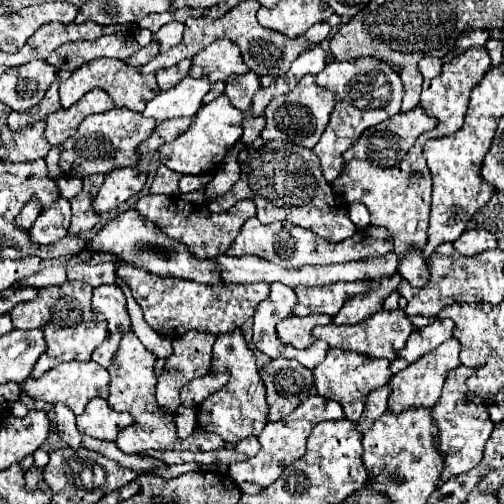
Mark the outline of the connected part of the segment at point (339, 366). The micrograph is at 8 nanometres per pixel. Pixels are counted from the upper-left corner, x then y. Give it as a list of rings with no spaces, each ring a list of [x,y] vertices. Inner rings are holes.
[[[330,349],[324,363],[314,369],[314,385],[318,389],[318,395],[332,399],[332,401],[338,401],[344,409],[346,419],[354,422],[360,418],[364,411],[366,395],[372,389],[384,387],[390,377],[392,377],[392,371],[390,371],[386,359],[370,361],[358,353],[342,351],[342,349]]]

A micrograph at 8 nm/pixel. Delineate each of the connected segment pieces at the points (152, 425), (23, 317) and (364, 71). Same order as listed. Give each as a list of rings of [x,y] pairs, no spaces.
[[[130,331],[122,335],[120,347],[112,357],[112,363],[108,367],[110,373],[110,387],[108,387],[108,405],[112,409],[122,409],[122,411],[130,411],[130,415],[134,417],[134,423],[124,427],[118,433],[116,445],[120,451],[124,453],[142,453],[146,449],[176,449],[176,451],[214,451],[214,449],[222,449],[224,441],[214,435],[214,433],[198,433],[194,431],[186,441],[180,441],[176,437],[176,425],[174,425],[174,417],[166,415],[154,399],[154,391],[156,391],[156,373],[154,373],[154,363],[156,357],[142,347],[142,343],[138,341],[138,337]]]
[[[66,281],[62,285],[42,287],[38,289],[38,295],[30,303],[18,303],[14,311],[10,311],[12,323],[18,329],[32,329],[38,327],[46,335],[48,351],[40,355],[32,369],[32,377],[44,375],[48,369],[56,367],[58,363],[66,361],[90,361],[92,351],[106,339],[108,335],[106,321],[96,321],[94,313],[90,311],[90,299],[92,299],[92,287],[88,283],[78,281]]]
[[[362,57],[358,61],[346,61],[346,63],[332,61],[316,75],[316,83],[320,87],[334,91],[336,97],[336,107],[332,111],[330,123],[314,147],[314,153],[320,157],[320,165],[326,181],[334,183],[334,179],[338,179],[338,175],[342,173],[344,151],[352,147],[354,141],[360,139],[362,131],[376,127],[378,123],[386,121],[388,117],[400,111],[404,85],[400,75],[396,75],[386,63],[370,57]]]

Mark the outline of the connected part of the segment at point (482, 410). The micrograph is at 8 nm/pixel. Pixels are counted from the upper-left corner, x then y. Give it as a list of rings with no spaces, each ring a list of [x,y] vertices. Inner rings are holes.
[[[463,365],[451,370],[446,377],[442,395],[431,410],[434,423],[438,427],[438,433],[436,433],[438,451],[444,457],[444,471],[440,475],[440,483],[476,467],[482,461],[484,445],[494,429],[485,400],[470,394],[466,387],[466,380],[474,374],[474,369]]]

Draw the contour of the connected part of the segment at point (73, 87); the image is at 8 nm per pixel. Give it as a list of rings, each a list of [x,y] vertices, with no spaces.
[[[98,59],[94,63],[86,63],[86,65],[78,67],[70,79],[60,83],[60,107],[62,109],[72,107],[80,97],[84,97],[92,89],[104,89],[112,97],[116,107],[128,107],[138,113],[142,113],[146,103],[160,93],[154,73],[142,75],[138,67],[130,67],[118,59]]]

